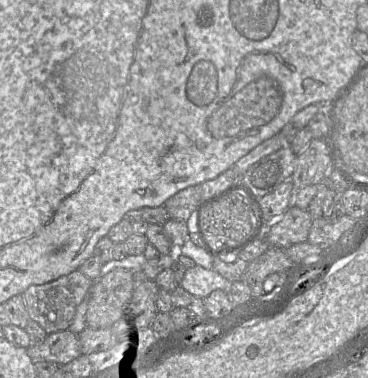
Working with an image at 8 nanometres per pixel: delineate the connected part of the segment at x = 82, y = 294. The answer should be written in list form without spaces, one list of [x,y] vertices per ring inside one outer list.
[[[80,270],[41,285],[31,285],[24,291],[23,299],[30,319],[38,323],[47,334],[67,330],[71,325],[76,309],[90,293],[93,281]]]

